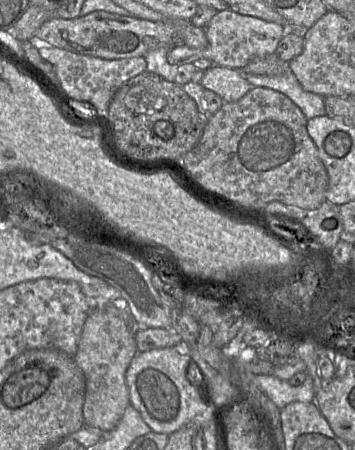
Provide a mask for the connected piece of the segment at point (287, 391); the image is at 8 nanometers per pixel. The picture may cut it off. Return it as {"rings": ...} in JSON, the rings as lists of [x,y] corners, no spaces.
{"rings":[[[306,374],[304,383],[298,387],[292,387],[288,381],[280,380],[273,375],[256,375],[253,383],[278,409],[292,402],[314,401],[313,381],[308,374]]]}

